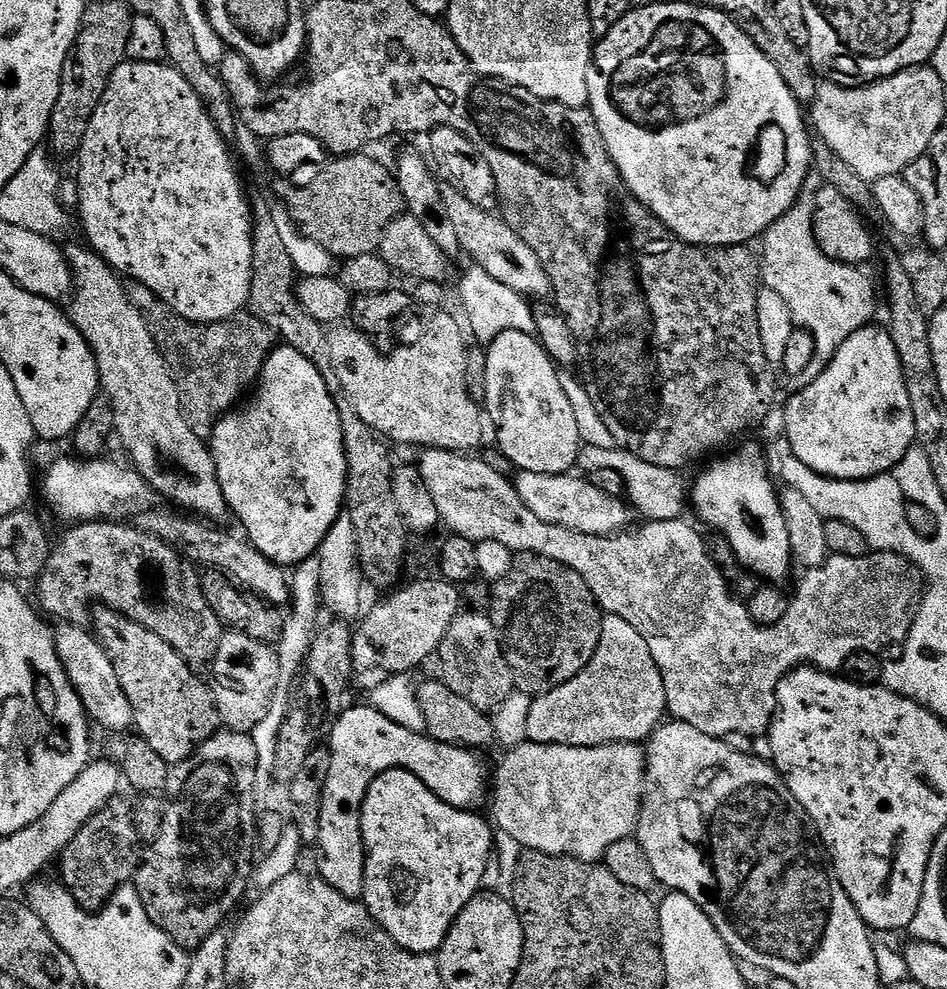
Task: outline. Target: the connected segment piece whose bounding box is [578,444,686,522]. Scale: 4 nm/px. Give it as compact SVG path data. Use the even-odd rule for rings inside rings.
M584 444L580 449L579 467L585 473L590 474L594 470L614 470L614 474L620 476L624 484L626 500L633 509L636 508L644 515L648 522L666 522L667 520L679 520L685 515L686 508L686 480L679 471L674 468L654 466L654 462L646 462L638 458L638 454L630 454L625 448L599 448Z

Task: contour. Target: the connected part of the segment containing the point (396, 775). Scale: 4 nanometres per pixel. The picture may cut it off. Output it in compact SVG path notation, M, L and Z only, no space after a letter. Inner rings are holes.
M391 768L388 772L383 772L378 778L374 778L374 782L364 799L362 818L360 819L362 822L362 838L364 839L364 894L362 902L368 907L368 913L376 919L378 926L382 926L382 930L386 930L386 934L390 934L390 938L394 938L394 942L398 942L398 946L423 956L439 953L442 942L446 938L450 926L458 918L460 911L481 891L482 874L486 870L488 860L493 859L494 828L487 819L485 820L475 811L463 812L461 808L455 808L446 802L442 802L419 778L404 768Z

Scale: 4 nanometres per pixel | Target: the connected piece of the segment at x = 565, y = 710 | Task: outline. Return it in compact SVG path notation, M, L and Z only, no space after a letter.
M605 615L600 621L600 641L594 658L573 680L533 699L526 730L528 740L534 744L575 748L640 744L660 727L667 711L666 686L646 638L630 622Z

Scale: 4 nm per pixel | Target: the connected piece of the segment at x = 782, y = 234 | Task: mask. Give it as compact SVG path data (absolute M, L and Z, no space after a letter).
M809 172L794 206L770 225L762 237L763 287L774 290L774 294L782 294L786 306L790 306L793 321L816 341L813 373L821 372L832 361L838 346L842 346L850 334L869 327L876 312L876 288L860 273L863 271L822 254L814 238L816 199L825 186L819 172Z

